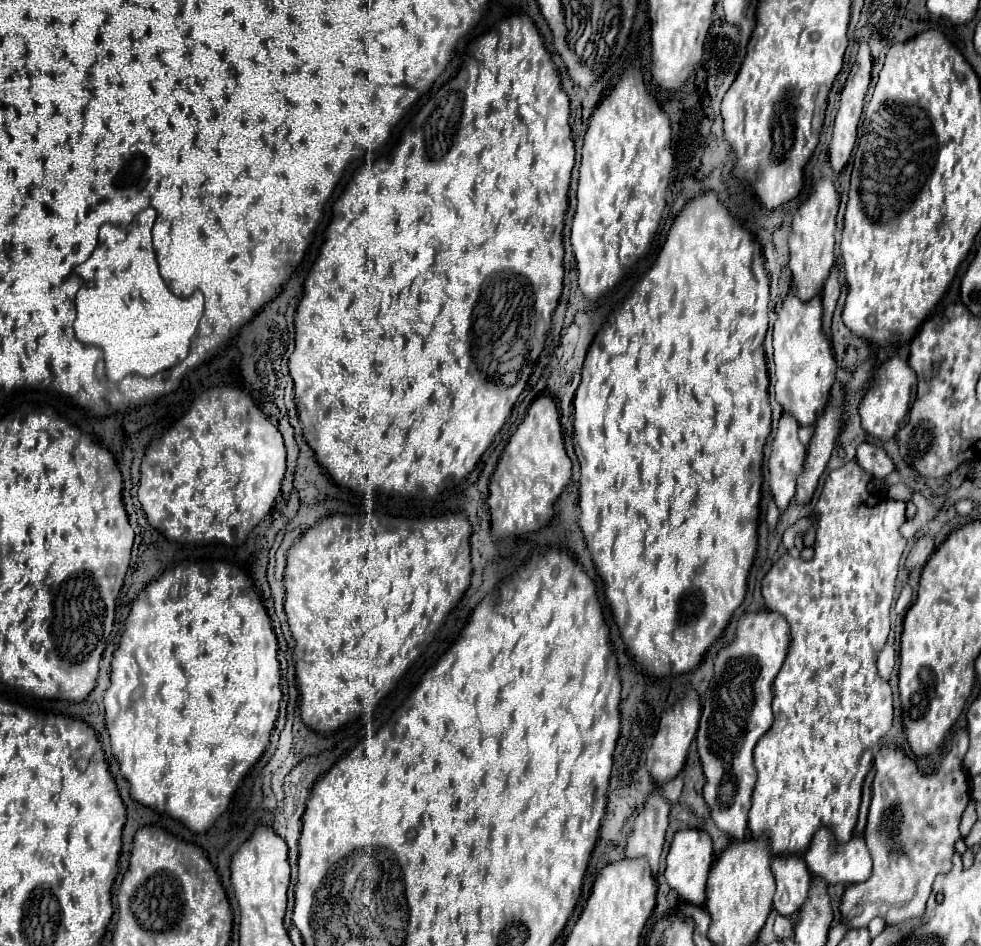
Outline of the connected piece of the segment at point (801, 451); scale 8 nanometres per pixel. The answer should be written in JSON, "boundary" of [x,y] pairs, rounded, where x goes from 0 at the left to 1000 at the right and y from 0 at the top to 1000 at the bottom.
{"boundary":[[[803,436],[797,438],[793,457],[787,469],[787,480],[783,486],[785,499],[785,520],[791,535],[799,541],[811,518],[811,503],[818,499],[818,488],[822,482],[822,471],[813,465],[813,446]]]}

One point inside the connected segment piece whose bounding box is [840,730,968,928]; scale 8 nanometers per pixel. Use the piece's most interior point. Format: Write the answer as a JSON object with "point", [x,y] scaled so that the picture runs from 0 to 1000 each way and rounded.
{"point":[923,914]}

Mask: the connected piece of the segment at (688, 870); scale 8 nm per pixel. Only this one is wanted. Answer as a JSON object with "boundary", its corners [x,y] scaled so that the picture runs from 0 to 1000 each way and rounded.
{"boundary":[[[693,877],[687,882],[685,894],[679,905],[679,922],[677,928],[685,941],[689,941],[701,956],[716,958],[720,951],[718,939],[720,939],[720,926],[724,920],[724,913],[728,909],[726,903],[726,888],[718,877]]]}

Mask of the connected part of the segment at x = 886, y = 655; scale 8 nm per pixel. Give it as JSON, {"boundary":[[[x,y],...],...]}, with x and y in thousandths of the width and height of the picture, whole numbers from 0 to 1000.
{"boundary":[[[903,681],[899,685],[899,689],[895,691],[895,712],[899,719],[907,719],[907,712],[909,712],[909,706],[911,706],[911,683],[909,681]]]}

